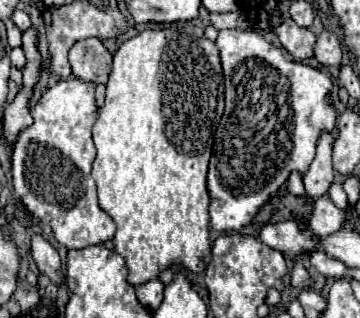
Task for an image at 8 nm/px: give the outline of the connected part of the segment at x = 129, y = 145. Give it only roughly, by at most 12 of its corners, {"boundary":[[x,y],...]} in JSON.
{"boundary":[[214,42],[114,54],[92,178],[128,282],[210,262]]}

